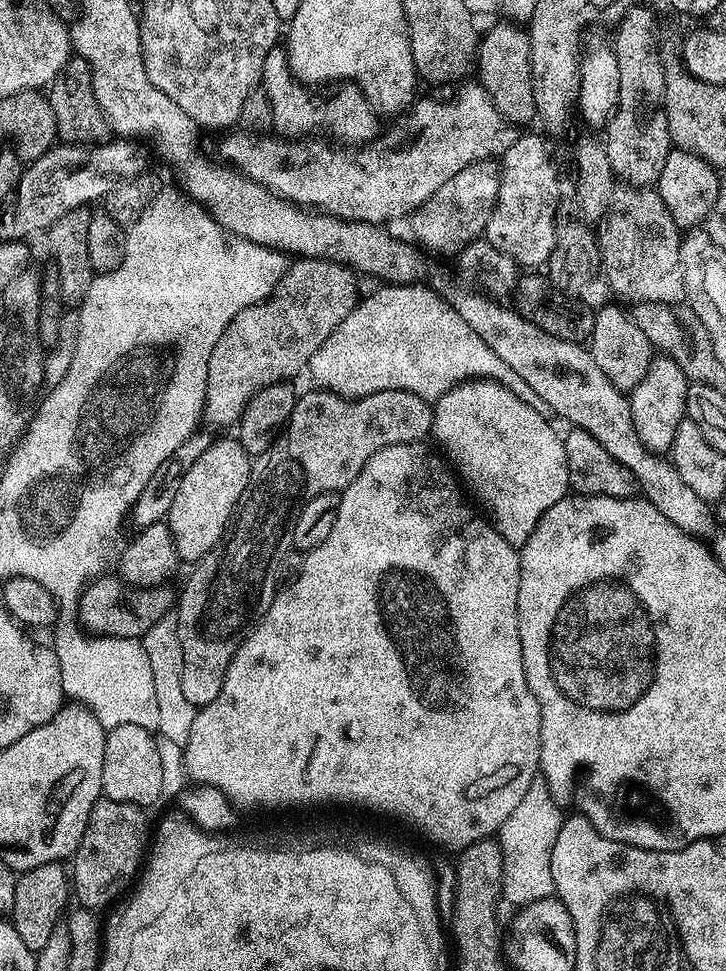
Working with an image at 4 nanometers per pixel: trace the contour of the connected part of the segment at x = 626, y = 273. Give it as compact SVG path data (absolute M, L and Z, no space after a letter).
M617 186L604 219L598 224L602 276L624 300L638 304L679 305L685 299L680 261L681 229L676 227L666 202L652 186Z

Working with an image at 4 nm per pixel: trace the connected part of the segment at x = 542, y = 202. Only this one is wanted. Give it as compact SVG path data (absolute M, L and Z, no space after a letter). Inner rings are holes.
M517 135L514 146L506 150L499 165L500 185L497 202L486 231L486 239L502 250L517 265L536 270L547 265L548 255L558 246L556 212L562 203L560 172L548 157L548 148L540 136Z

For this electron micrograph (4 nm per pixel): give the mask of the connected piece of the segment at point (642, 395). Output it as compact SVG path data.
M657 355L653 359L646 378L630 393L630 413L633 415L634 427L642 444L649 451L659 454L671 453L674 434L686 416L686 394L690 376L687 371L669 356Z

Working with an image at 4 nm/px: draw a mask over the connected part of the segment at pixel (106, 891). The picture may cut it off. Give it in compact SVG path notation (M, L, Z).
M102 798L90 810L86 834L82 834L82 842L78 842L76 853L70 858L70 888L79 907L101 910L115 896L123 897L124 887L137 879L150 840L150 824L148 828L144 814L145 809L137 804L107 798Z

